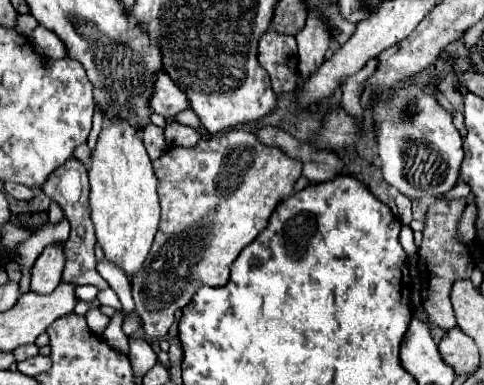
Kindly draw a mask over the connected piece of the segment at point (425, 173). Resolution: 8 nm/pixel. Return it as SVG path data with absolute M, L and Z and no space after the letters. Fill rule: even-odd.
M408 78L390 98L378 96L372 114L378 128L376 142L382 158L382 174L390 186L398 188L408 198L438 198L456 184L464 158L462 138L452 124L450 112L444 110L432 94ZM410 104L416 106L416 114L406 118Z

